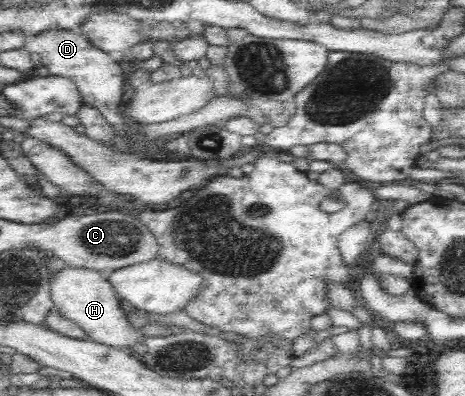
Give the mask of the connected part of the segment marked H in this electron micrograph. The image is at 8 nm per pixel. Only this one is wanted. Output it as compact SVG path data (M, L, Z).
M67 267L49 277L50 297L54 304L54 310L63 318L75 323L94 342L111 346L135 346L143 342L141 331L130 327L128 318L123 309L123 304L115 294L113 286L107 276L94 269Z

